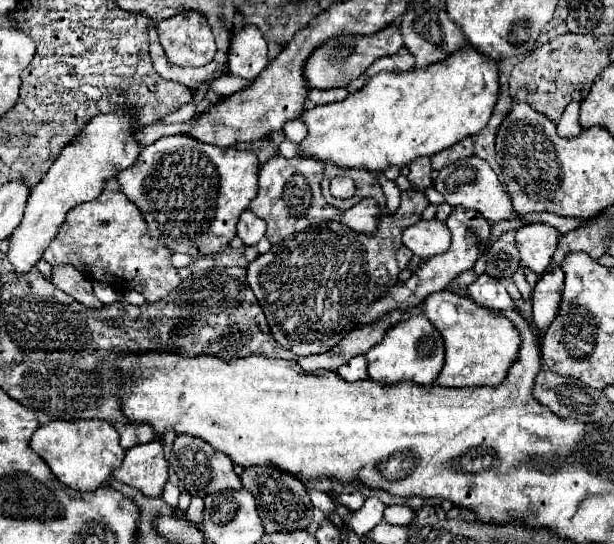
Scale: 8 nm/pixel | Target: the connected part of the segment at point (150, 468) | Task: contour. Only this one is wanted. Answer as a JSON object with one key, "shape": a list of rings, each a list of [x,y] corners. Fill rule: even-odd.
{"shape":[[[151,440],[127,450],[125,460],[113,472],[113,478],[141,490],[145,496],[161,496],[167,482],[167,470],[169,464],[163,456],[163,444]]]}

